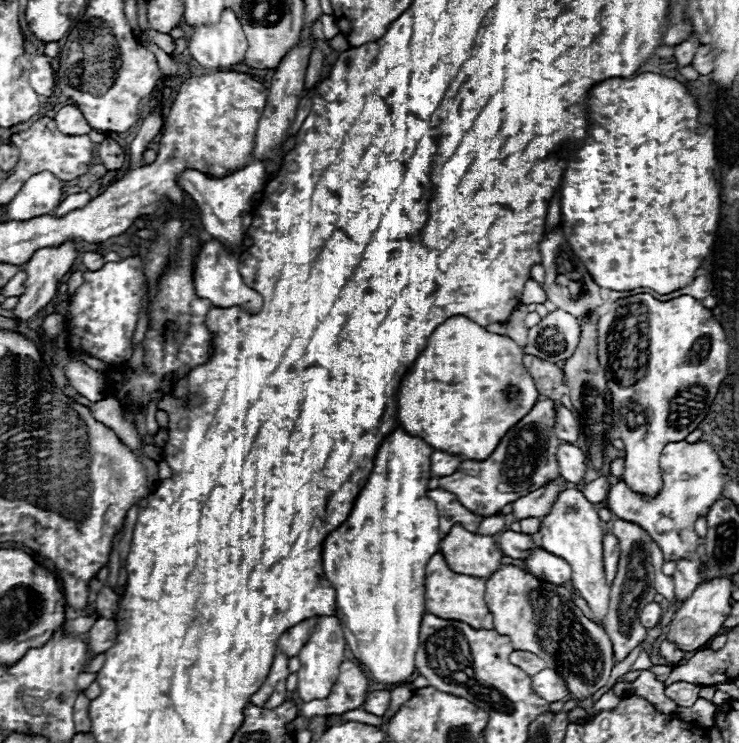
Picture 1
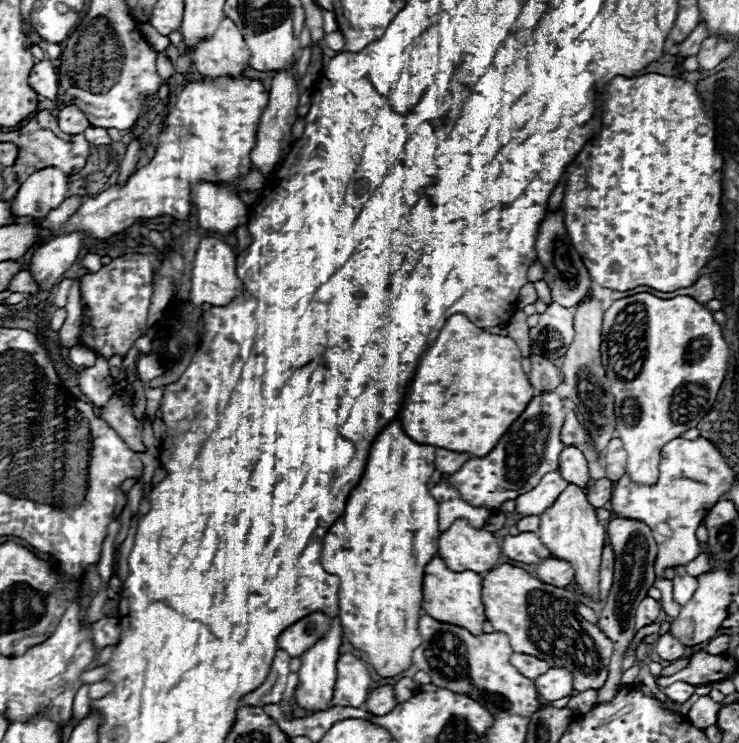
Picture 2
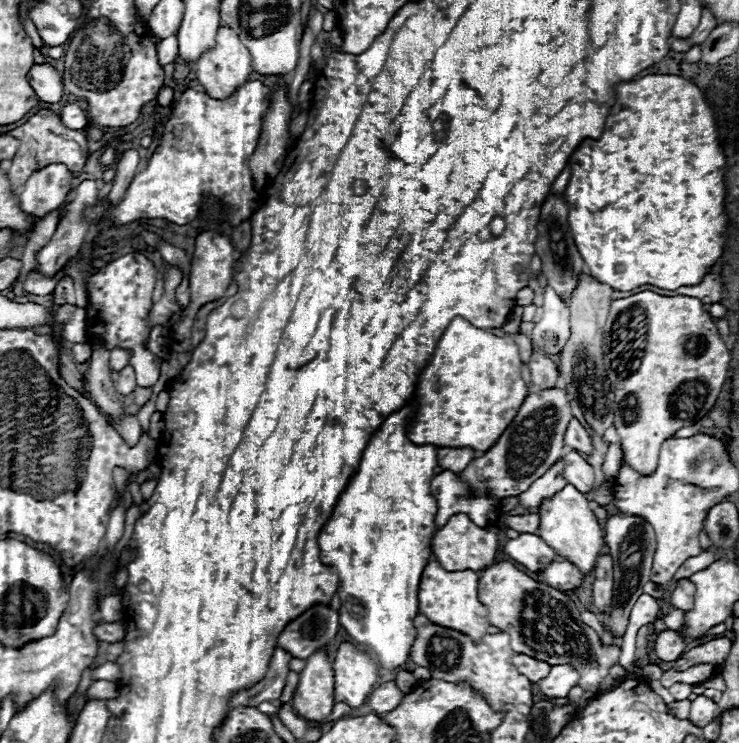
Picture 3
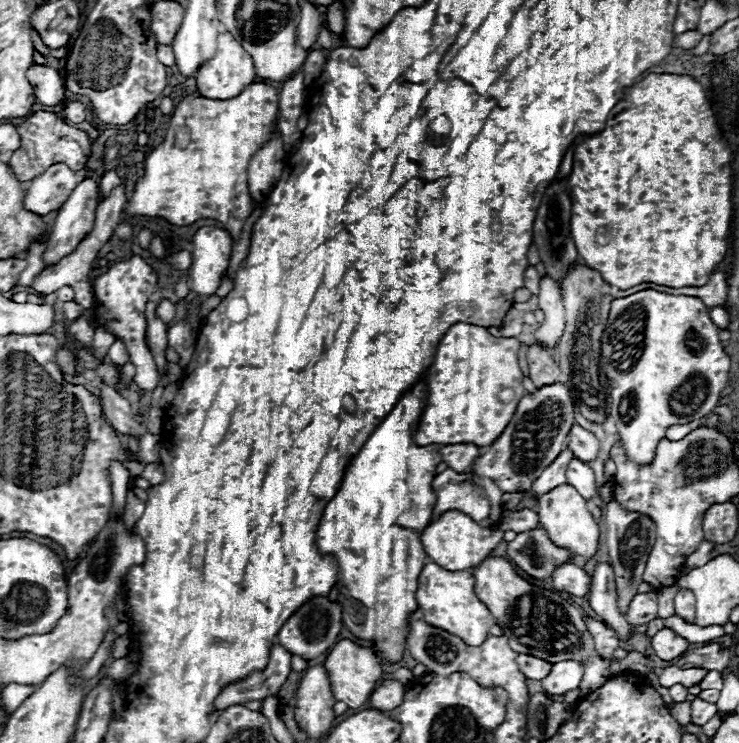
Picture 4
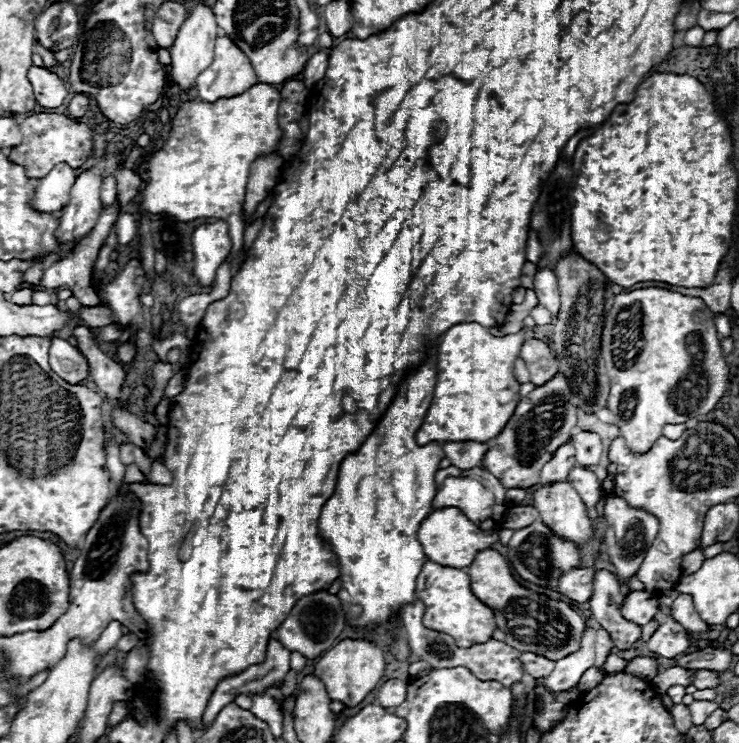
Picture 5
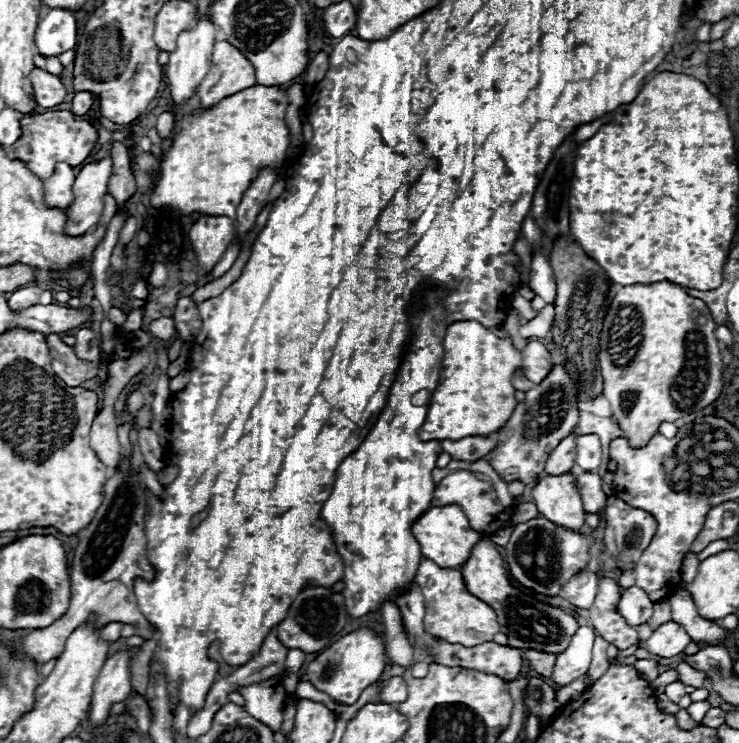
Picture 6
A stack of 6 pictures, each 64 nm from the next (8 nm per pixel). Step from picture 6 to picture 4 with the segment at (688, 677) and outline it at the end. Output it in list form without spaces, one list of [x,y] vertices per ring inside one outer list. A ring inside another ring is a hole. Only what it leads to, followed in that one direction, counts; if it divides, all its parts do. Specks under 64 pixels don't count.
[[[708,672],[706,678],[698,684],[702,690],[708,690],[708,688],[716,688],[716,690],[722,690],[722,674],[720,672]]]

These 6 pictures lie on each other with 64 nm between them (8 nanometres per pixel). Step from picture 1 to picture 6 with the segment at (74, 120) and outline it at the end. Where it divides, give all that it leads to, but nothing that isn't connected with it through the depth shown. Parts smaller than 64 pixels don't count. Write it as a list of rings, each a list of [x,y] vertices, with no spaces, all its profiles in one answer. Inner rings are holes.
[[[78,92],[74,98],[72,98],[72,108],[70,112],[76,114],[76,116],[82,116],[86,114],[90,108],[92,108],[92,102],[94,102],[94,96],[90,92]]]

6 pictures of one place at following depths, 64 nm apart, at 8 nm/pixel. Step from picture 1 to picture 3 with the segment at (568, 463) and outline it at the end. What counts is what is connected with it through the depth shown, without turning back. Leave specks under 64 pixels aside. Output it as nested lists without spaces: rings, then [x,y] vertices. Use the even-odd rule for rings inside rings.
[[[570,450],[566,456],[566,468],[564,468],[564,476],[570,484],[574,484],[580,492],[590,492],[594,486],[594,472],[592,466],[582,458],[580,452]]]

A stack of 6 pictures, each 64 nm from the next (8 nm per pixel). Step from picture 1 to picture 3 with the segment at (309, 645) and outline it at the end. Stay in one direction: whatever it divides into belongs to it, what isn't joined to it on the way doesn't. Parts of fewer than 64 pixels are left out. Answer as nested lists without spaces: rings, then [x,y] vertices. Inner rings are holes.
[[[326,646],[306,658],[292,704],[308,722],[322,722],[330,714],[334,706],[334,670]]]

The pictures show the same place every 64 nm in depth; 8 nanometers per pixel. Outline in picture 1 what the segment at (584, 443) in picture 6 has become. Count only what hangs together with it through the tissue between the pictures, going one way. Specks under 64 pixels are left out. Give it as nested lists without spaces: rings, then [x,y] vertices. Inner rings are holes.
[[[556,404],[558,408],[558,424],[554,426],[554,432],[556,436],[562,440],[562,442],[570,442],[574,444],[578,438],[580,438],[580,426],[578,426],[578,420],[576,420],[576,414],[570,412],[564,404]]]

